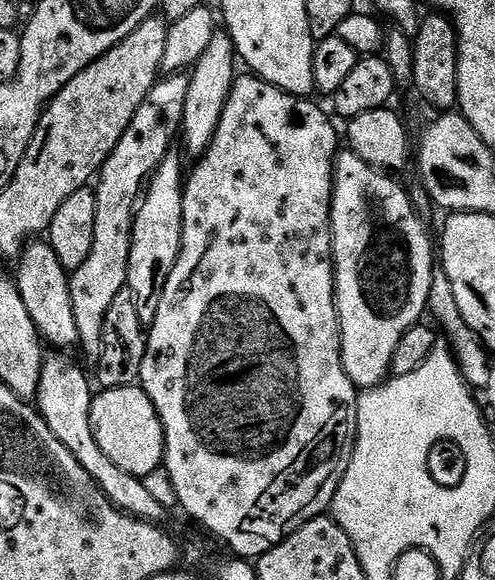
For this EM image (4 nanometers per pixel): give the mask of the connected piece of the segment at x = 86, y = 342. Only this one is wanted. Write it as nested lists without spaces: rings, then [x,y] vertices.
[[[168,74],[157,79],[142,106],[138,106],[134,122],[126,126],[126,134],[122,134],[118,146],[114,146],[110,158],[106,158],[100,167],[95,181],[98,210],[94,218],[94,246],[90,246],[86,262],[82,262],[82,266],[78,266],[78,270],[70,276],[70,298],[74,302],[74,318],[78,318],[80,344],[91,358],[99,357],[102,350],[104,323],[110,302],[114,302],[118,290],[128,283],[128,259],[136,210],[152,173],[169,155],[173,149],[172,138],[181,131],[188,82],[189,77],[184,74]]]

